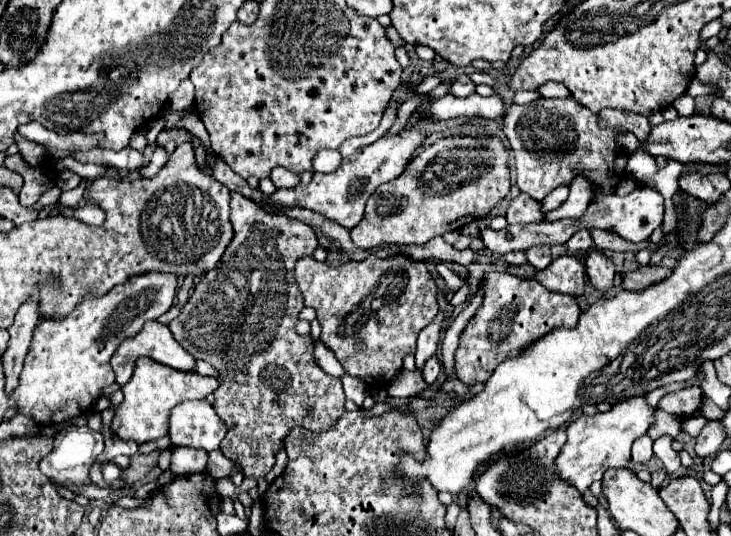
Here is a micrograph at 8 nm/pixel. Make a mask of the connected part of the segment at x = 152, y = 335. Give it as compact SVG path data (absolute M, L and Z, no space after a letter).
M146 321L144 327L134 337L124 339L120 343L120 347L116 349L116 353L112 355L110 365L112 365L114 373L116 373L116 383L120 387L124 387L130 381L132 371L134 371L134 361L138 357L150 357L150 359L154 359L158 363L164 363L168 367L174 367L178 371L192 371L194 369L194 357L188 351L184 351L184 347L180 347L180 343L176 343L170 329L166 325L162 325L162 323L158 323L158 321Z

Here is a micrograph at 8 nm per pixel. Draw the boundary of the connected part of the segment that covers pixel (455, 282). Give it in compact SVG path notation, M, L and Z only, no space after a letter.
M436 263L436 271L446 279L446 291L456 291L462 287L464 281L454 271L450 271L444 263Z

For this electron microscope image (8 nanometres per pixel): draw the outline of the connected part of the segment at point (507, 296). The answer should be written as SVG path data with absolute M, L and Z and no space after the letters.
M486 273L484 283L484 301L460 333L460 345L456 351L454 369L458 379L466 385L484 383L504 359L514 357L554 327L574 327L580 315L574 297L552 293L536 279L520 279L510 273Z

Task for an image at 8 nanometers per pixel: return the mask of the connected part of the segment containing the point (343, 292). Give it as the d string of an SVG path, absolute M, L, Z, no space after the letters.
M370 255L364 261L348 261L340 267L304 257L294 267L296 283L304 295L306 307L314 307L322 323L322 341L334 351L344 371L366 381L370 389L384 389L402 371L402 359L416 353L416 337L438 313L438 285L426 269L424 261L414 261L408 255L378 257Z

